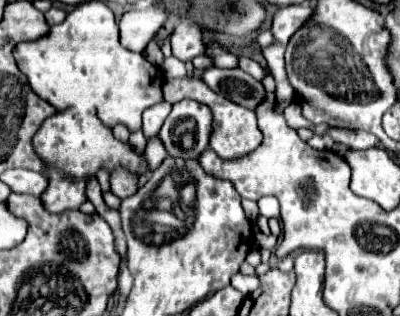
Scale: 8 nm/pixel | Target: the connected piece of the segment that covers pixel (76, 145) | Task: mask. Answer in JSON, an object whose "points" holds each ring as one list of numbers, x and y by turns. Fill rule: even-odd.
{"points":[[74,107,68,108,66,112,58,112,42,124,42,128,34,136,34,150,38,152,38,156,42,156,42,160,46,160,46,164,54,168,48,172,50,188,46,190,46,196,42,196,48,212,78,210,80,204,86,202,86,178,90,174,96,174,100,166,114,170,118,164,126,164,126,168,138,168,138,174,146,170,146,160,138,160,138,156,130,152,128,144,118,142,112,136,112,130,100,124,98,116,90,114,82,118]]}

